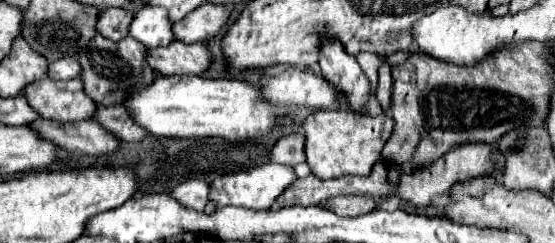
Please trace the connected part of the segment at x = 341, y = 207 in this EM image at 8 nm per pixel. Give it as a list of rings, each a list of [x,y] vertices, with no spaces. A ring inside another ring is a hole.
[[[338,196],[326,200],[324,208],[338,216],[362,216],[376,210],[376,200],[370,196]]]

